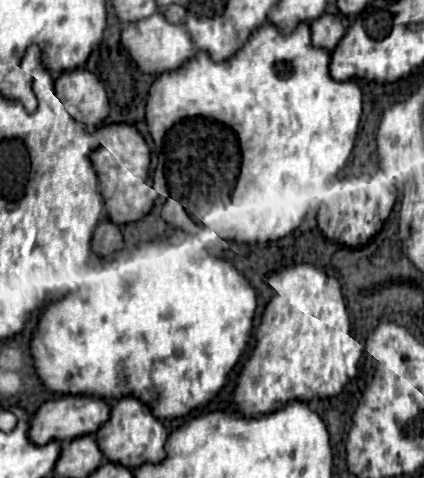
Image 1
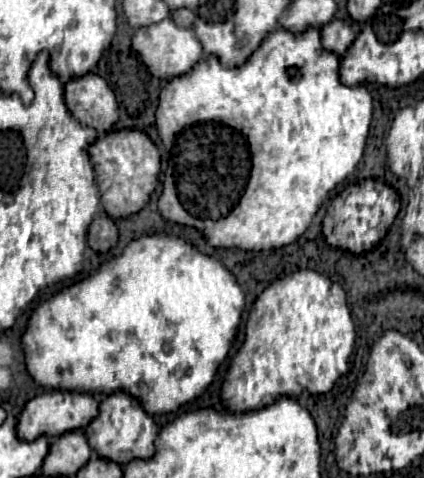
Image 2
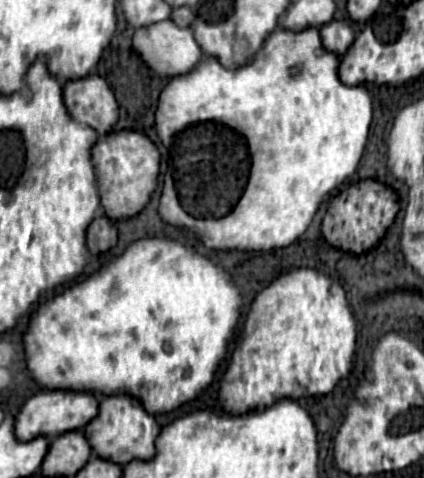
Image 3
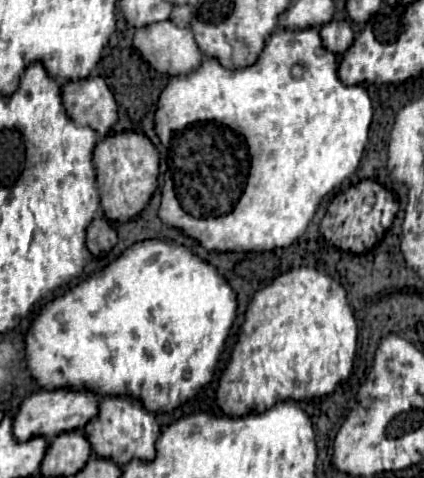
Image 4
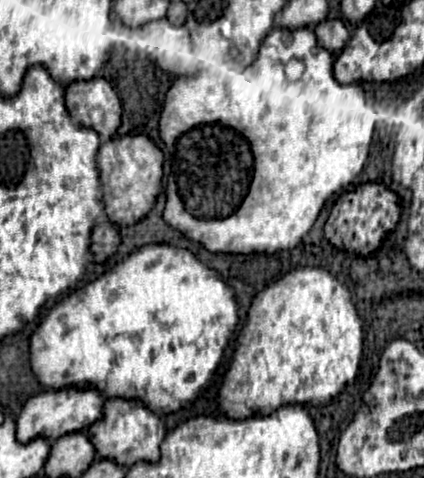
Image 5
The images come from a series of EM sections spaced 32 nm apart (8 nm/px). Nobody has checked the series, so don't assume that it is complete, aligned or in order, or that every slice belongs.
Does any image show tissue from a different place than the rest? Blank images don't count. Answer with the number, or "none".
none

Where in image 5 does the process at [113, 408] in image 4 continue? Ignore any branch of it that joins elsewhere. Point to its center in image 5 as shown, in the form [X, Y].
[128, 433]

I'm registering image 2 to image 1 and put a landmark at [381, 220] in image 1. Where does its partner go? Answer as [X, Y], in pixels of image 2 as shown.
[385, 227]

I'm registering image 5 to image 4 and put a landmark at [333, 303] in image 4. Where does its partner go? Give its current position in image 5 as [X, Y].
[337, 305]

